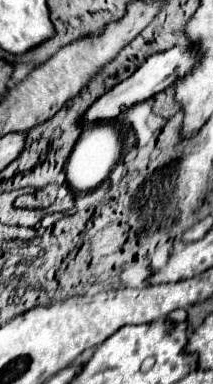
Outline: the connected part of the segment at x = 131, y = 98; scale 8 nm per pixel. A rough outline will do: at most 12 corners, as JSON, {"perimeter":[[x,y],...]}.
{"perimeter":[[189,48],[159,52],[87,112],[83,124],[117,120],[191,72]]}

